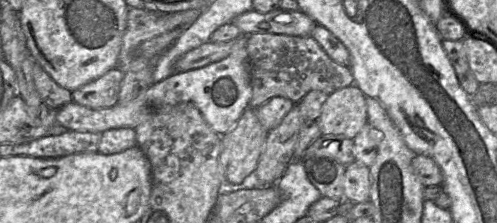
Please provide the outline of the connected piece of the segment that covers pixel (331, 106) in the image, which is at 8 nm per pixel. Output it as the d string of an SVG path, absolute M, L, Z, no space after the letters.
M355 84L330 94L317 119L322 135L341 135L354 139L368 123L366 99Z

